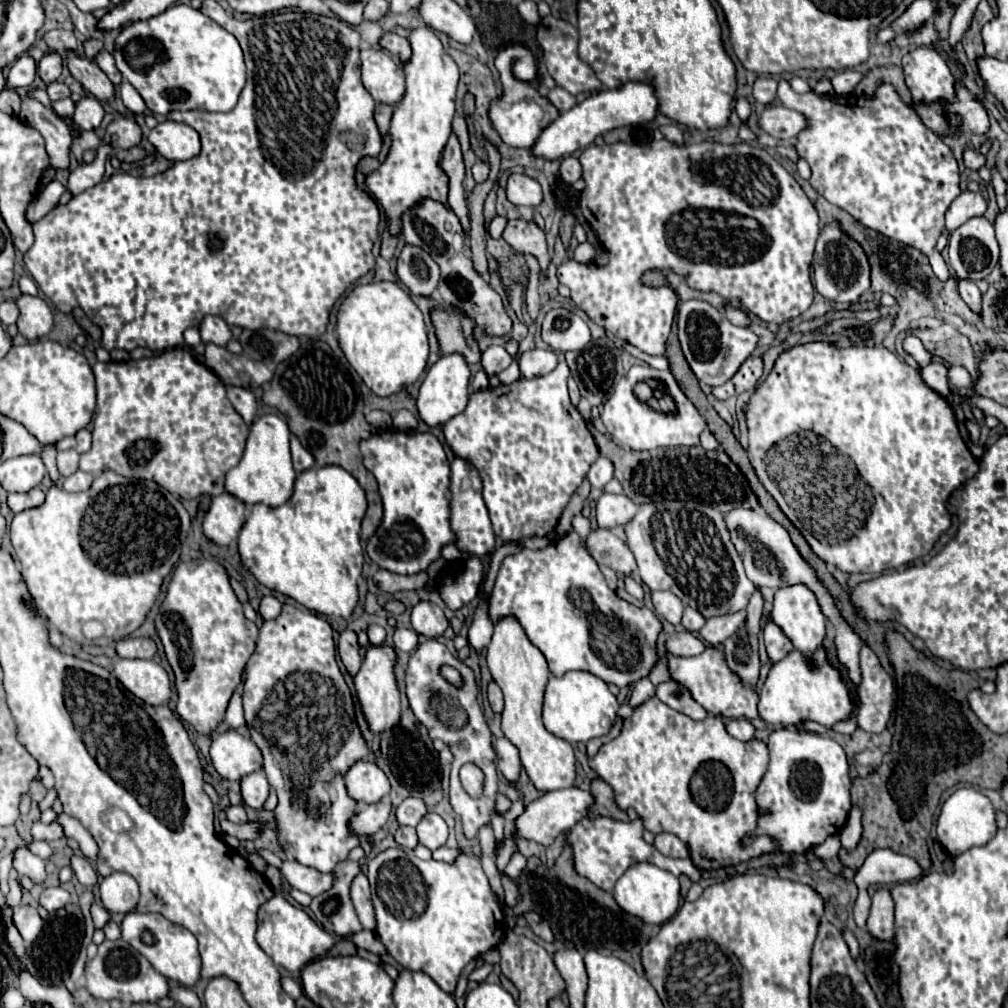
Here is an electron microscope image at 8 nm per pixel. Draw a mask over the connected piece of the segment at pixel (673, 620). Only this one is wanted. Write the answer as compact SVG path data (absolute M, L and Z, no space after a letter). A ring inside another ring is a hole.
M652 592L652 602L658 618L670 624L680 624L684 612L684 604L680 602L680 598L676 598L672 592Z

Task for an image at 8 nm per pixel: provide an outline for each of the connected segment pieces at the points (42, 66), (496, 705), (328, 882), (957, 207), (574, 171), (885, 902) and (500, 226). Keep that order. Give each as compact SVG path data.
M46 54L38 62L38 74L44 80L44 84L56 82L62 74L62 56L60 54Z
M490 682L488 684L488 702L490 702L490 708L500 714L502 708L504 708L504 700L502 700L502 690L498 688L496 682Z
M294 858L284 860L282 866L280 866L280 872L292 888L302 890L310 896L318 896L318 894L326 892L332 886L332 874L320 874L318 870L302 866Z
M964 190L956 202L952 202L952 206L948 208L946 214L946 230L952 232L958 226L962 226L966 220L982 216L986 212L986 200L982 198L980 192L968 192Z
M566 156L560 162L560 178L568 184L574 184L578 178L582 176L582 166L578 162L578 158L574 156Z
M878 888L872 896L868 930L872 932L874 938L894 936L894 898L888 888Z
M494 216L492 218L492 222L490 222L490 226L488 226L488 234L492 236L492 238L500 238L502 236L502 232L504 232L504 226L506 226L506 218L502 218L502 216Z

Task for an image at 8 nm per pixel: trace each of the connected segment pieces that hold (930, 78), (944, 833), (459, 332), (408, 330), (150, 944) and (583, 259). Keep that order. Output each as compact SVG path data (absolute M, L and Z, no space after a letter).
M914 48L902 58L906 84L914 102L954 98L954 76L946 60L932 48Z
M960 788L944 802L944 806L940 810L940 818L938 818L938 828L936 828L938 840L942 842L946 852L952 856L962 854L974 846L986 844L988 840L994 838L996 830L998 828L996 828L994 808L992 808L990 800L974 788Z
M432 312L442 354L462 354L468 362L480 362L480 350L472 340L472 322L448 312Z
M370 282L356 286L340 304L336 316L338 344L350 366L378 396L390 396L414 384L428 362L428 332L424 316L410 294L396 282Z
M128 912L120 928L122 928L122 940L126 940L134 950L138 950L154 966L156 972L188 988L192 988L198 982L200 954L198 954L198 942L192 932L184 930L182 926L176 926L174 922L168 922L162 914L150 914L150 912L148 914Z
M590 242L580 244L580 246L574 250L574 258L576 258L576 262L580 262L580 264L590 264L592 258L594 258L594 254L596 254L596 250L594 250L594 246L592 246Z

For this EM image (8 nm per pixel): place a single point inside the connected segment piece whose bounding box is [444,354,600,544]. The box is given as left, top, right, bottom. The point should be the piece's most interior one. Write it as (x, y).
(531, 447)

